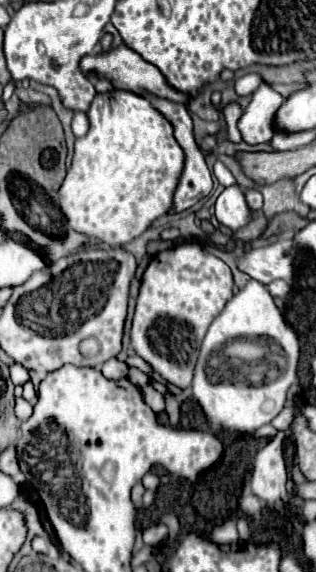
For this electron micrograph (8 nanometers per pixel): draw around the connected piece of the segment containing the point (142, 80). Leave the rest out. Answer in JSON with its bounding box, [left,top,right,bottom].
[80,44,188,104]

